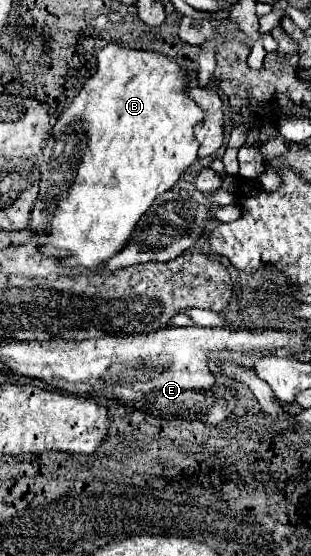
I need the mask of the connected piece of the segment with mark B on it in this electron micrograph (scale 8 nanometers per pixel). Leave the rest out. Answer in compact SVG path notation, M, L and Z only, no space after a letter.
M107 44L99 52L97 62L97 72L73 98L69 108L59 114L51 138L43 148L43 158L39 160L39 194L31 212L31 224L53 234L55 248L71 252L69 258L61 260L61 266L89 266L93 272L127 246L137 222L153 200L171 190L183 170L193 164L199 150L193 126L205 114L185 94L185 68L159 52Z

